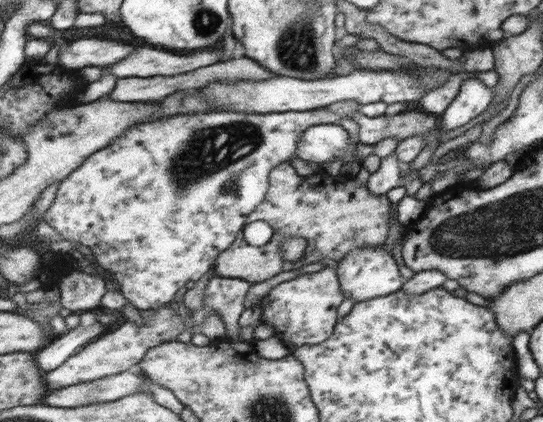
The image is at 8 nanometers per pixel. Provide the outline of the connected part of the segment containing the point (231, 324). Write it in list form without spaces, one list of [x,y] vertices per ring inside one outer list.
[[[216,275],[207,282],[207,286],[205,286],[205,294],[203,295],[204,303],[215,308],[216,313],[221,315],[224,328],[226,329],[223,337],[224,339],[230,341],[244,341],[239,334],[241,333],[239,317],[246,311],[245,306],[243,306],[243,303],[245,303],[245,296],[249,289],[255,284],[255,282],[252,282],[249,279],[218,277]]]

